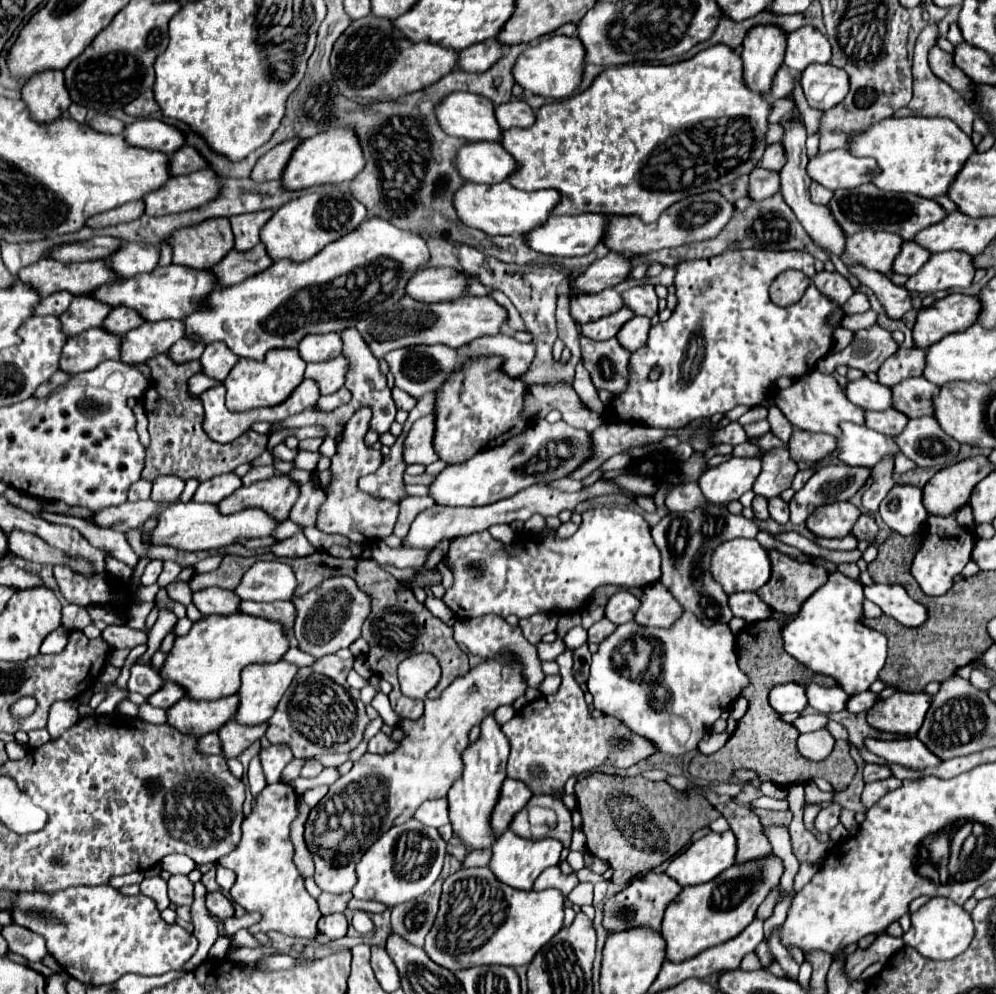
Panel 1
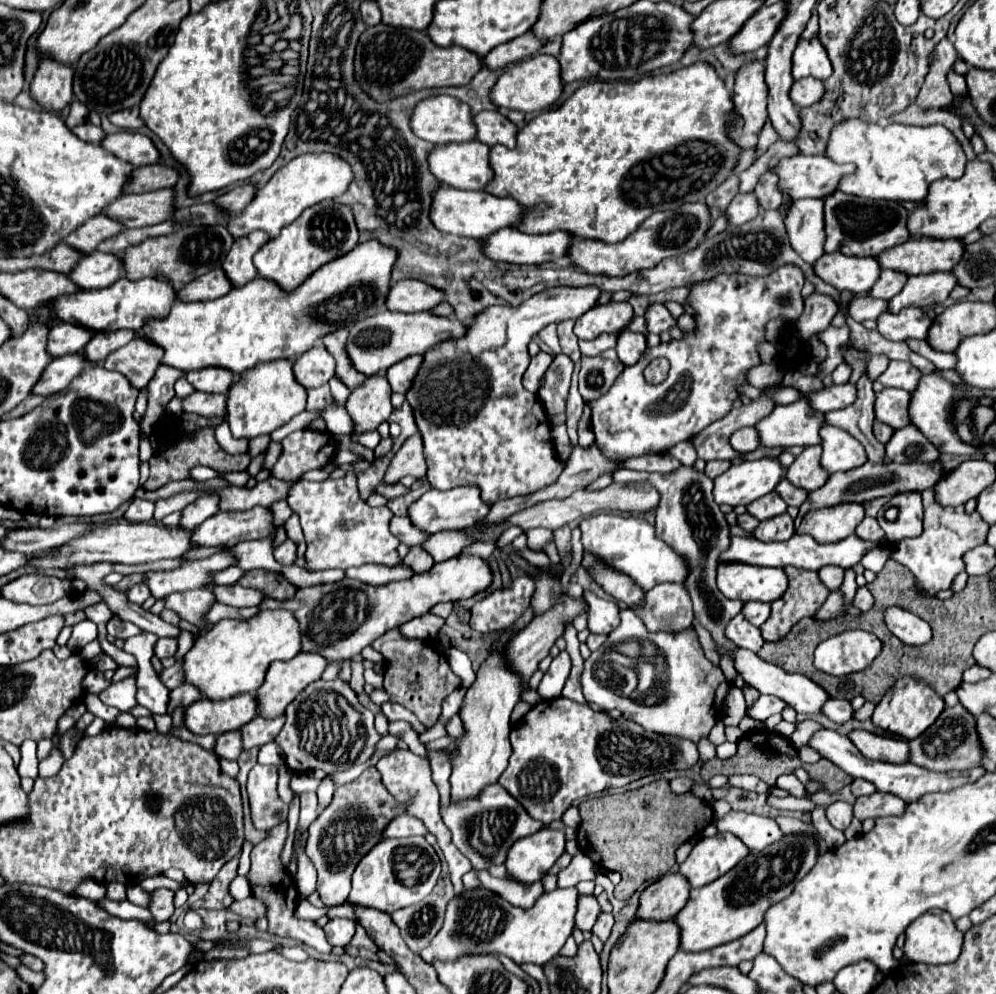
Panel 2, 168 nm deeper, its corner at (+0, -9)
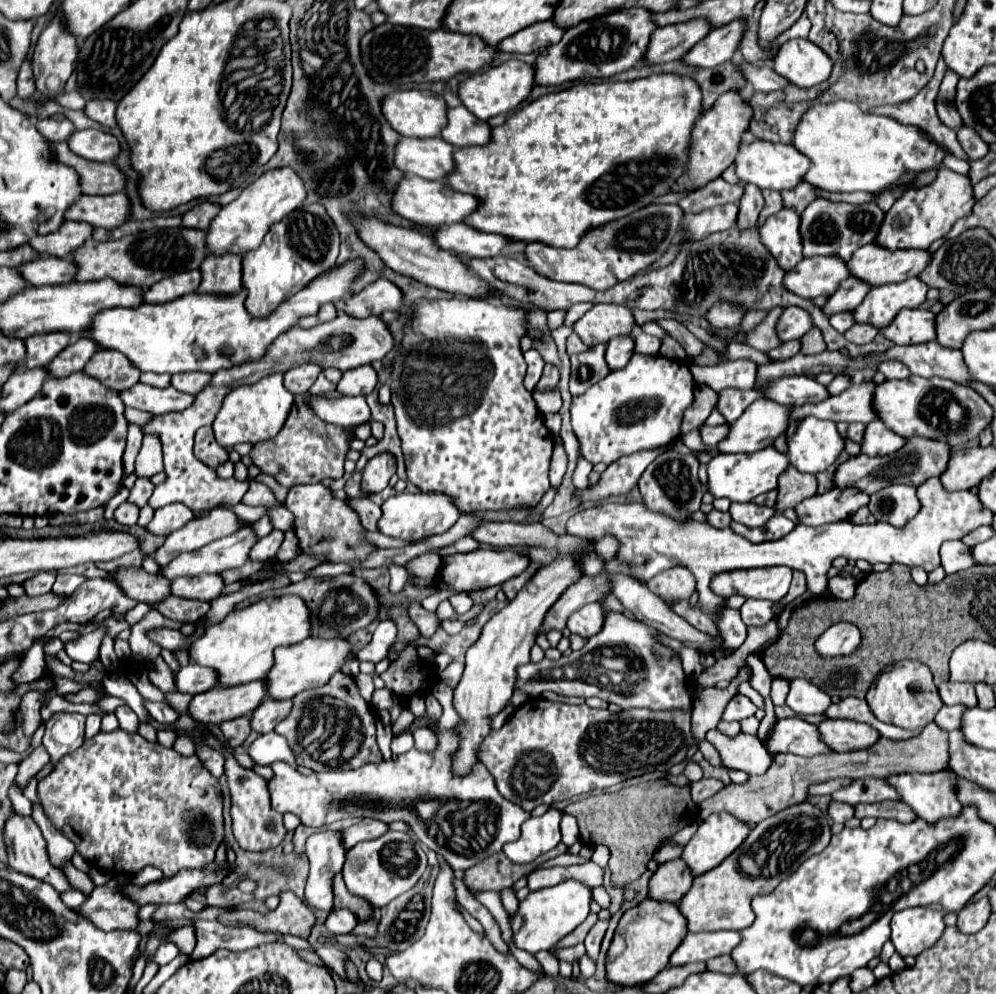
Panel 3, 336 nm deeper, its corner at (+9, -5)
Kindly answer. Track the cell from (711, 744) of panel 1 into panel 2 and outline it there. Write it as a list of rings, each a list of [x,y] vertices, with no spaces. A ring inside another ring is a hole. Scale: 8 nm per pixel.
[[[738,687],[731,688],[725,699],[723,723],[726,726],[738,726],[745,712],[746,702],[742,690]]]

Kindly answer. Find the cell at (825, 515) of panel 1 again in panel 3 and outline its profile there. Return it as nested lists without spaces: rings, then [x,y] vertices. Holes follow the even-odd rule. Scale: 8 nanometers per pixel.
[[[830,489],[824,495],[814,495],[796,505],[798,523],[820,527],[828,523],[848,521],[862,505],[868,505],[868,495],[858,489]]]

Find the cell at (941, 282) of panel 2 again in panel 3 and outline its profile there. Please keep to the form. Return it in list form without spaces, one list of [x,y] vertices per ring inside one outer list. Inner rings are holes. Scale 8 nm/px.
[[[906,279],[902,283],[886,283],[872,287],[866,299],[854,309],[854,319],[858,323],[870,323],[874,327],[888,325],[902,307],[918,307],[926,301],[928,285],[918,279]]]

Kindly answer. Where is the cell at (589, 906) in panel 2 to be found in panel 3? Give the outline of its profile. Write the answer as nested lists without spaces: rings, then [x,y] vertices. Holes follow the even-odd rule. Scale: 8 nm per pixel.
[[[588,913],[588,917],[586,917],[586,921],[584,923],[580,923],[574,931],[570,931],[566,937],[562,937],[556,945],[554,945],[550,950],[549,954],[554,956],[557,949],[564,949],[564,947],[574,947],[574,945],[578,945],[578,943],[582,943],[584,941],[584,937],[586,937],[586,931],[590,931],[592,929],[592,925],[598,921],[598,915],[596,913]]]

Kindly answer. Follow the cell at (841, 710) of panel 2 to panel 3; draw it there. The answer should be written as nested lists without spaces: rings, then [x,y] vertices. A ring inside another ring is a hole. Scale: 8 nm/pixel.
[[[792,679],[786,705],[798,715],[822,715],[830,707],[830,695],[820,691],[814,683],[806,679]]]

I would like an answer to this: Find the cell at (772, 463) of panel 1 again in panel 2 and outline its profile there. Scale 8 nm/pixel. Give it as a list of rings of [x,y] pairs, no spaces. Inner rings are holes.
[[[775,491],[765,495],[765,499],[757,499],[757,503],[749,503],[749,507],[747,507],[747,511],[759,521],[781,515],[781,513],[785,513],[785,509],[787,509],[785,501],[781,501],[781,497]]]

